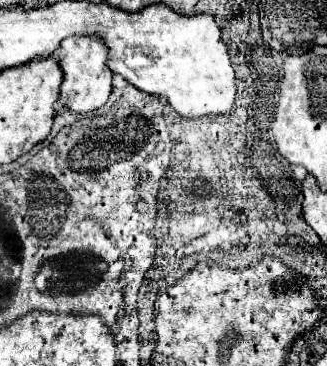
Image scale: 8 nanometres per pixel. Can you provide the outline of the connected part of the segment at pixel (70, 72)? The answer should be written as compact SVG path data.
M81 34L81 36L69 36L61 42L61 50L57 50L55 58L61 64L63 70L63 82L61 82L61 102L71 112L91 112L101 108L109 94L111 94L111 70L107 68L107 46L103 40L95 34Z

